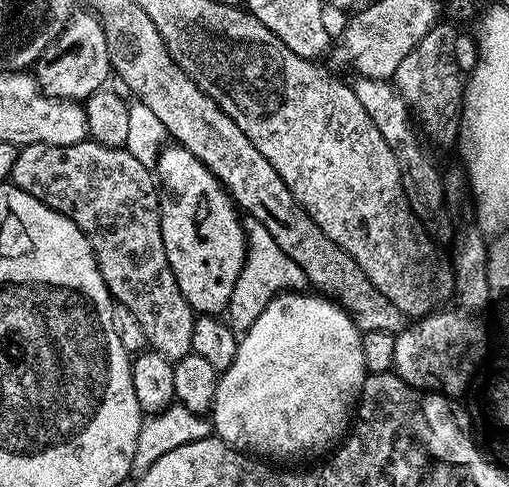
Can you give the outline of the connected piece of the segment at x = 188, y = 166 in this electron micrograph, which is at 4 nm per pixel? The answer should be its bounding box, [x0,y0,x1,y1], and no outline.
[155,145,245,315]

